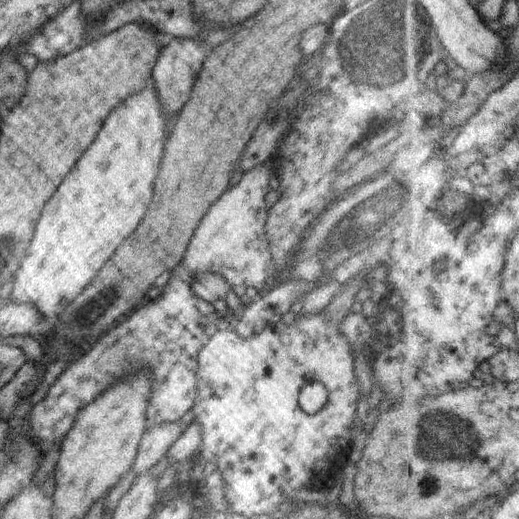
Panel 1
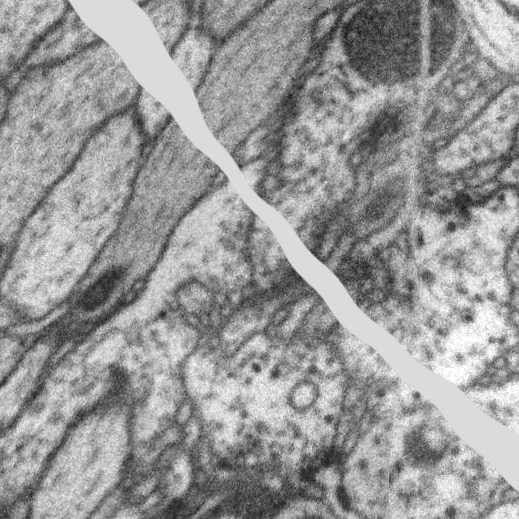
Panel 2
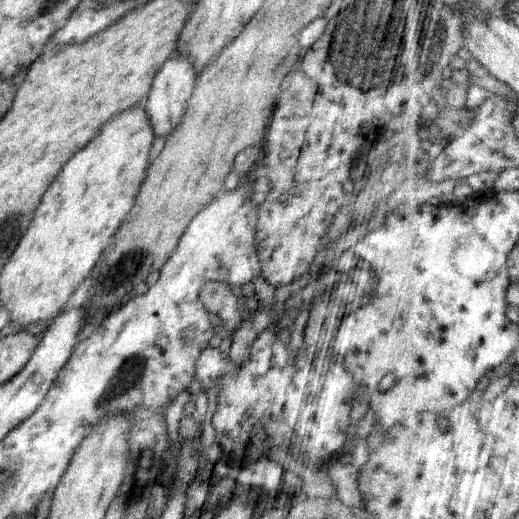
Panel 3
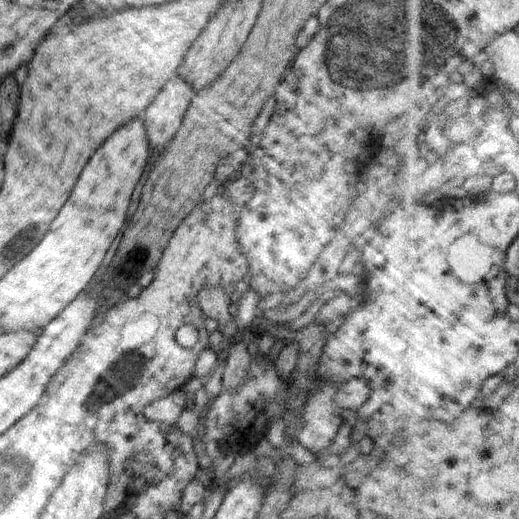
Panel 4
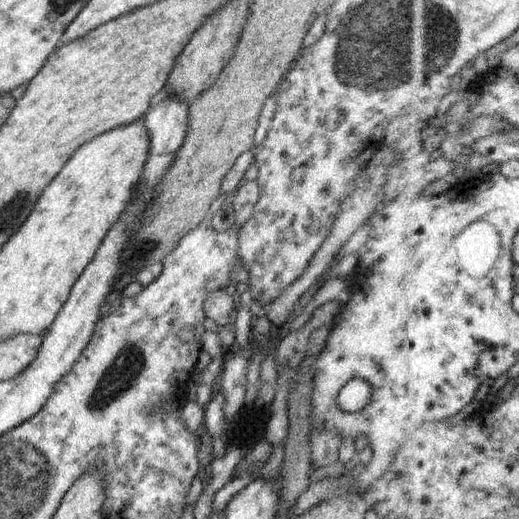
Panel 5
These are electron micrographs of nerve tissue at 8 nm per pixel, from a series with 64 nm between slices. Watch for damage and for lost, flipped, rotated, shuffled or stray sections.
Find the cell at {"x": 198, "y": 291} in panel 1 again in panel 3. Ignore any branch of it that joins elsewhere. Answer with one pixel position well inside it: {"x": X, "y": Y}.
{"x": 217, "y": 297}

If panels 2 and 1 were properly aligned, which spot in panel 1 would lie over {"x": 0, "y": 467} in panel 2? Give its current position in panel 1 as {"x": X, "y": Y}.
{"x": 19, "y": 446}

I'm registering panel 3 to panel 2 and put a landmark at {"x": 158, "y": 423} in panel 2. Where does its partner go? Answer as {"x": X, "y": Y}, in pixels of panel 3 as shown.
{"x": 164, "y": 419}

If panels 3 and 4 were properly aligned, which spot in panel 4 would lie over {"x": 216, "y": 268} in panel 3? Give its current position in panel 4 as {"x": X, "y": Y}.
{"x": 207, "y": 267}

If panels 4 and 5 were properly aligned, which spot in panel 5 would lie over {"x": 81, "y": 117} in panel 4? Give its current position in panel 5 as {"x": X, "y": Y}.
{"x": 74, "y": 114}

